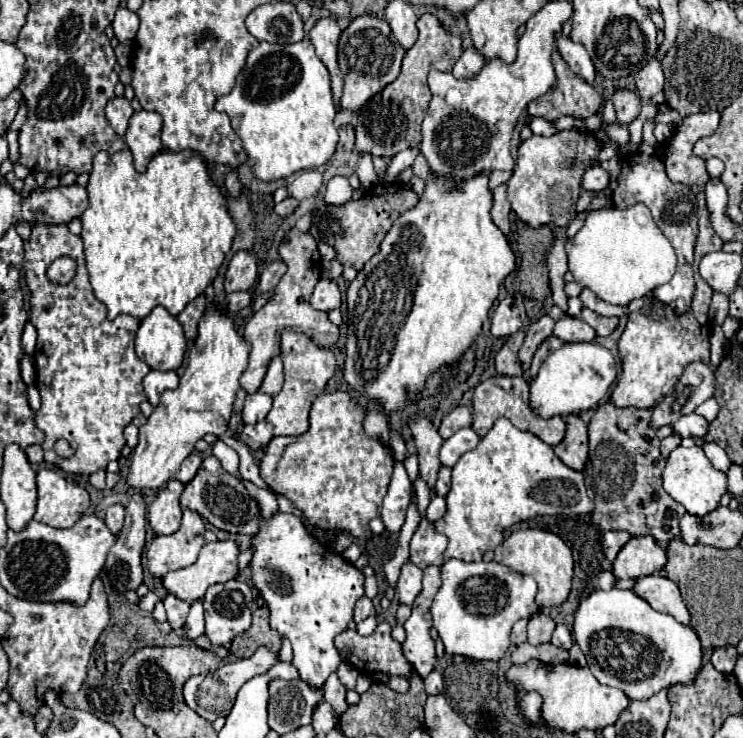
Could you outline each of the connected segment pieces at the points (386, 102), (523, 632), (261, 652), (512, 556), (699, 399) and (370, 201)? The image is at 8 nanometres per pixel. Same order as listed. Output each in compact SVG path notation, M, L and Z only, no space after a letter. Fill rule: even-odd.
M423 14L417 20L417 28L419 28L419 38L417 44L413 44L413 48L407 50L403 64L401 64L401 74L397 76L397 80L393 84L387 84L383 88L383 92L379 94L379 114L377 114L377 96L373 100L369 100L369 104L365 104L365 108L361 108L361 112L357 112L357 126L355 126L355 148L361 154L371 154L371 156L395 156L397 152L411 148L411 146L419 146L421 142L421 122L425 118L431 100L431 92L427 86L427 72L430 66L441 72L451 72L453 65L462 53L462 41L459 37L447 34L445 28L441 26L441 22L437 20L437 16L431 14ZM373 112L375 116L383 118L395 118L395 136L385 136L385 138L373 138Z
M517 620L513 624L513 630L511 630L511 642L513 644L521 644L527 640L527 620Z
M259 648L251 658L243 658L243 660L237 660L237 662L231 662L231 664L225 664L221 668L217 668L215 672L209 672L209 674L199 674L199 676L191 676L183 688L183 696L185 696L185 702L189 708L193 708L199 716L203 716L205 720L213 722L217 716L227 716L229 714L229 708L233 706L233 700L235 700L235 694L237 690L247 682L251 680L253 676L257 674L263 674L267 672L273 664L277 662L277 654L273 654L271 650L267 648Z
M535 528L513 532L495 548L495 562L505 564L519 574L527 574L535 578L539 586L535 602L539 608L561 604L569 596L571 580L573 580L573 554L567 548L567 544L553 532L535 530Z
M693 362L685 368L675 390L653 408L651 428L673 424L683 414L691 414L699 404L711 398L715 392L715 372L709 364Z
M379 182L371 190L367 190L359 200L349 200L341 206L331 206L321 202L317 210L311 216L311 228L309 234L317 242L325 242L335 248L337 260L343 266L353 266L355 270L361 270L363 264L379 252L379 244L383 236L389 232L393 220L397 220L399 214L413 208L417 204L419 196L399 182Z

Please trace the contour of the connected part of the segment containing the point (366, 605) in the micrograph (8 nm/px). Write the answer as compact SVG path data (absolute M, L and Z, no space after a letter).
M363 596L355 606L355 622L365 620L367 616L375 616L375 606L367 596Z

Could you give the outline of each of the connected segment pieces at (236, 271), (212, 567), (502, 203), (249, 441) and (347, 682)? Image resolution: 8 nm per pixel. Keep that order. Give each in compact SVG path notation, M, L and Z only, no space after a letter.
M245 250L235 252L225 274L225 292L251 290L255 282L257 282L257 264L253 256Z
M217 540L217 542L211 542L211 544L205 544L199 552L199 558L195 564L187 566L187 568L181 568L181 570L173 570L173 572L167 572L163 576L163 586L175 594L177 598L185 600L185 602L195 602L199 598L203 598L205 590L213 584L219 584L219 582L227 582L231 578L237 576L237 554L239 554L239 548L233 540Z
M499 184L495 190L493 190L493 196L495 196L495 202L493 202L493 208L491 208L491 216L493 216L493 222L505 232L509 234L509 202L507 202L507 188L505 184Z
M285 330L281 334L281 354L279 356L281 356L283 366L285 366L283 390L273 396L273 408L269 410L263 424L245 426L243 434L241 434L241 440L253 450L267 446L267 442L275 436L299 436L299 434L303 434L309 428L309 410L311 410L313 400L323 392L327 380L335 372L333 352L329 348L319 348L317 344L313 344L313 340L309 336L293 332L293 330Z
M343 662L343 664L339 666L339 670L337 670L337 676L339 676L341 684L351 690L351 688L355 688L355 680L357 680L359 672L357 672L357 668L353 668L353 664Z

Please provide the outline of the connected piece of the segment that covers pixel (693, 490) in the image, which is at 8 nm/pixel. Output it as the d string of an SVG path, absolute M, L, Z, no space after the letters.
M677 446L667 458L667 468L663 472L663 488L673 500L683 504L689 514L705 516L719 506L721 496L727 492L727 476L711 464L701 446Z

